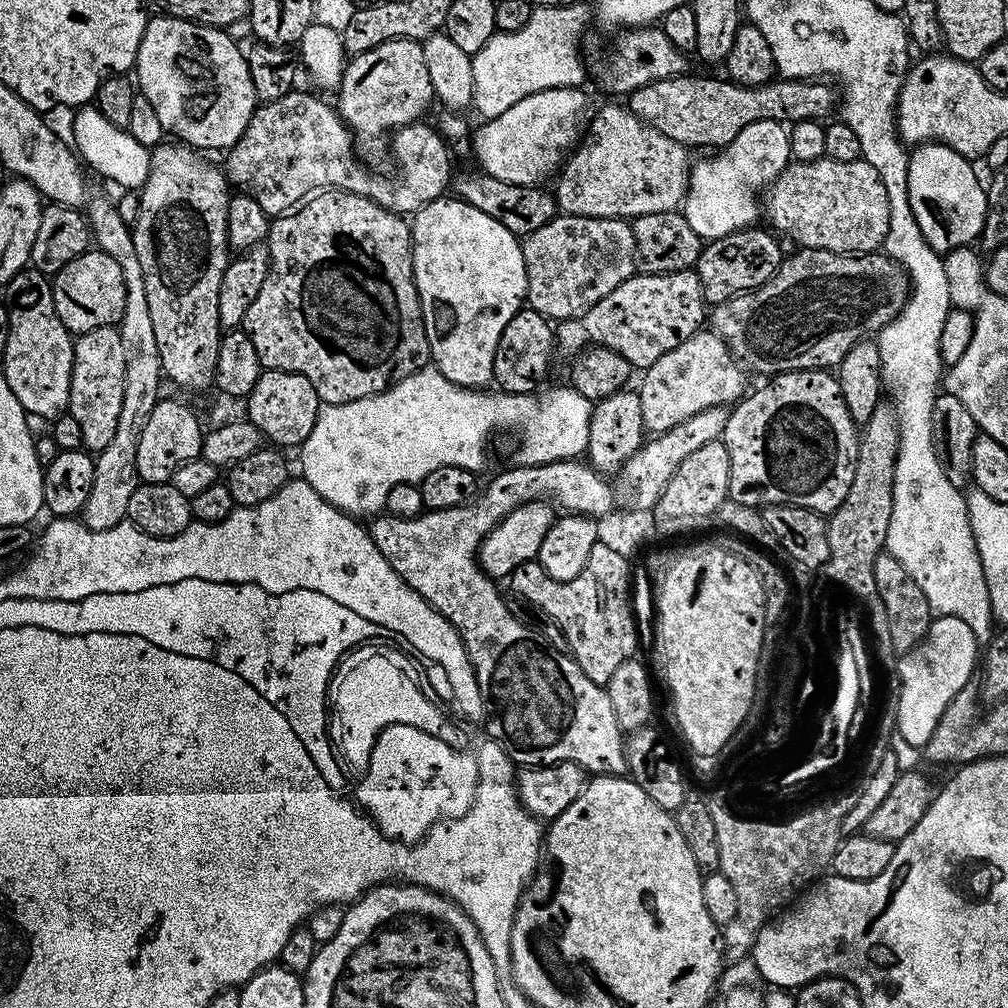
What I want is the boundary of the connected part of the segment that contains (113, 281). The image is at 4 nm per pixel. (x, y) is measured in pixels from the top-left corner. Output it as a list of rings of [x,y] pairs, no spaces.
[[[89,250],[66,265],[54,277],[54,306],[66,330],[73,334],[93,332],[119,325],[127,306],[127,280],[124,270],[114,258],[101,250]]]

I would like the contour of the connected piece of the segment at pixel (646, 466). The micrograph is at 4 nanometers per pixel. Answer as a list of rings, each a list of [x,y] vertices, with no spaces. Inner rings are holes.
[[[730,406],[713,407],[670,431],[661,433],[655,437],[656,440],[647,441],[624,465],[619,467],[616,480],[613,479],[612,482],[613,491],[617,494],[614,500],[615,505],[625,510],[655,511],[657,505],[662,503],[663,496],[668,490],[668,484],[673,481],[682,462],[704,446],[721,441],[732,411]],[[628,492],[634,496],[620,496]]]

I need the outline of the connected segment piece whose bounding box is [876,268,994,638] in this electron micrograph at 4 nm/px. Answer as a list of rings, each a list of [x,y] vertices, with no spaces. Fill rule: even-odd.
[[[924,268],[924,272],[920,272],[920,296],[911,296],[904,313],[889,328],[884,329],[876,340],[879,346],[881,387],[891,400],[898,402],[901,419],[900,456],[893,487],[893,520],[886,532],[886,552],[904,567],[906,574],[910,574],[922,594],[926,594],[937,617],[962,618],[966,626],[976,631],[977,637],[984,638],[994,625],[988,575],[984,572],[984,563],[976,545],[965,493],[955,488],[947,463],[945,466],[938,454],[942,454],[943,447],[947,445],[946,416],[941,408],[944,397],[936,396],[936,391],[941,391],[946,368],[942,360],[944,351],[941,340],[947,316],[954,309],[950,298],[951,288],[944,288],[944,276],[947,273],[940,272],[940,268],[936,268],[936,272],[928,272],[928,268]]]

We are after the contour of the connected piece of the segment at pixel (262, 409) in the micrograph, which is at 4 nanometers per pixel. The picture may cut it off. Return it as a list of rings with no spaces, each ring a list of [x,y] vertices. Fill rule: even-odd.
[[[265,371],[254,386],[252,395],[247,398],[246,405],[248,405],[247,419],[265,438],[281,444],[281,446],[276,445],[281,449],[299,449],[310,438],[318,422],[322,401],[305,376],[299,376],[297,372]]]

